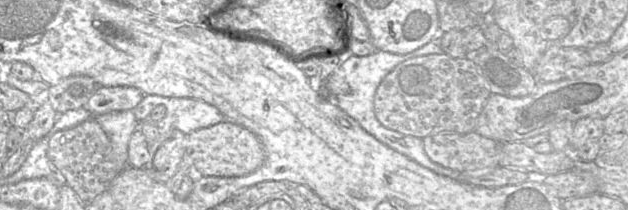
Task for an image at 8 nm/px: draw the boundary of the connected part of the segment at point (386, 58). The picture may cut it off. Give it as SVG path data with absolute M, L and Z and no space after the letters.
M439 34L429 43L407 54L395 54L382 50L376 50L373 54L367 56L352 55L344 60L327 78L325 85L333 94L334 104L351 118L356 120L365 131L375 137L378 141L405 155L423 167L430 169L436 174L462 181L462 175L460 172L445 168L429 159L424 151L423 139L388 129L378 121L374 111L374 97L379 84L398 64L413 57L441 53L444 54L440 46Z

